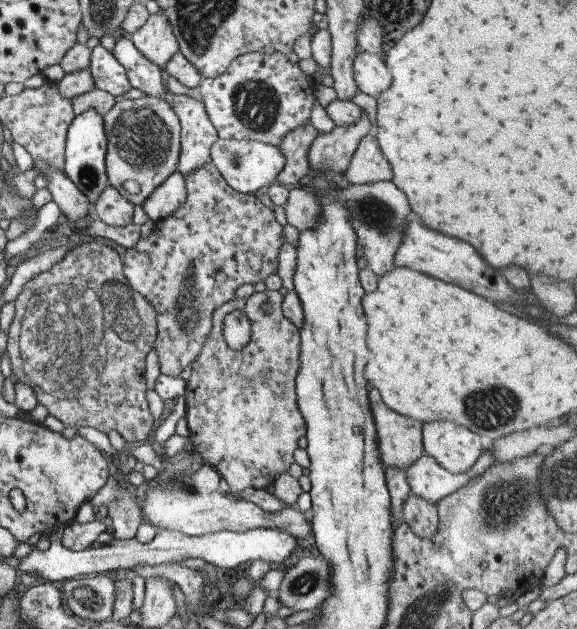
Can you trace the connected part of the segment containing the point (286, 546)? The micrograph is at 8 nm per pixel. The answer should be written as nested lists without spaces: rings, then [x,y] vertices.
[[[251,529],[242,533],[235,531],[219,531],[208,535],[192,537],[177,531],[158,530],[155,537],[147,544],[139,544],[137,540],[112,539],[105,546],[87,548],[83,551],[71,552],[61,546],[60,530],[51,532],[50,546],[47,551],[32,550],[28,556],[21,559],[18,569],[20,573],[33,574],[38,581],[60,582],[83,576],[110,572],[122,568],[129,571],[135,564],[139,566],[155,566],[162,563],[180,563],[187,558],[201,558],[215,567],[238,568],[243,562],[263,561],[267,564],[282,564],[283,560],[293,552],[295,539],[290,534],[277,529]]]

